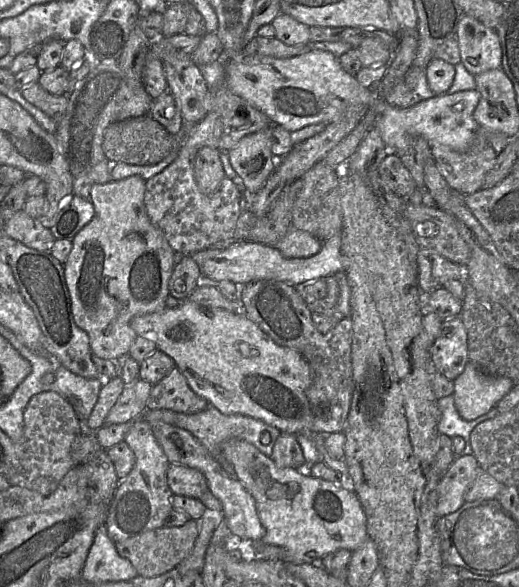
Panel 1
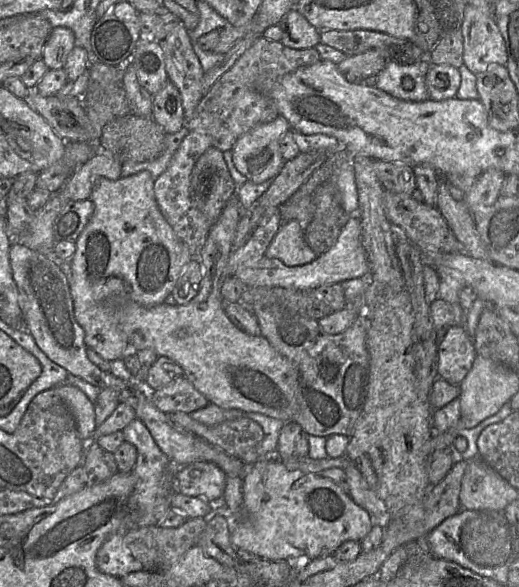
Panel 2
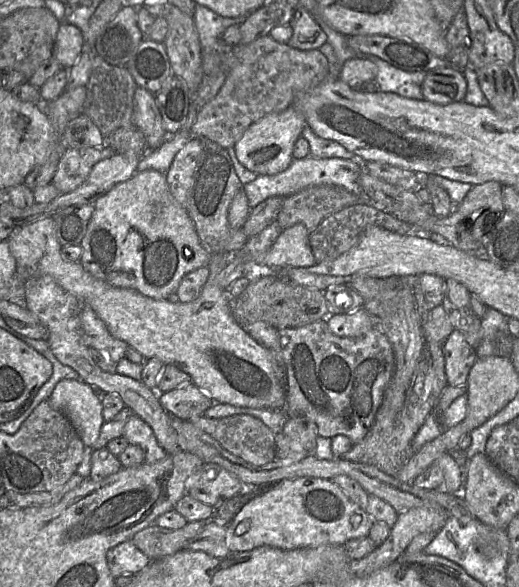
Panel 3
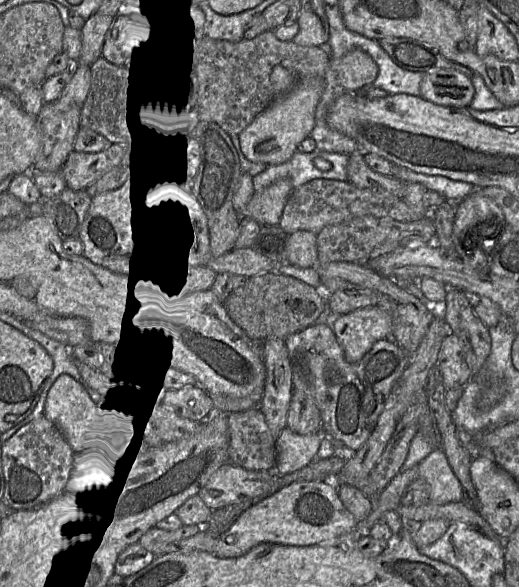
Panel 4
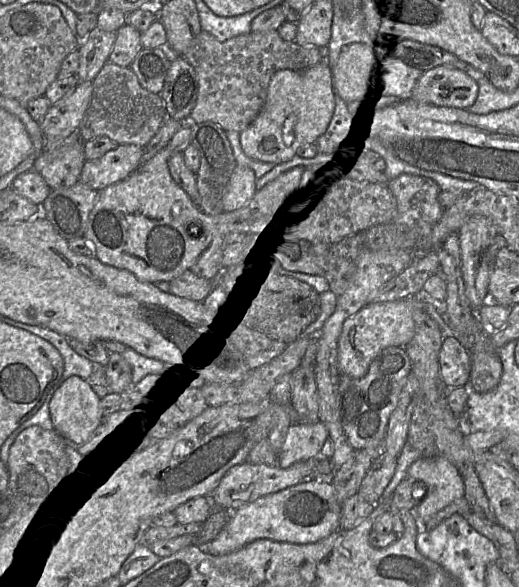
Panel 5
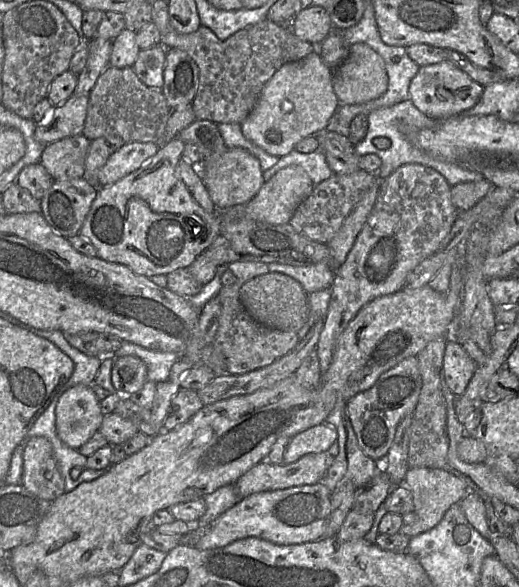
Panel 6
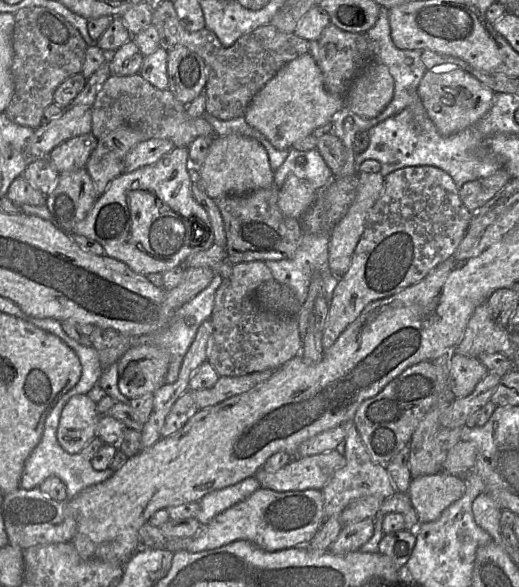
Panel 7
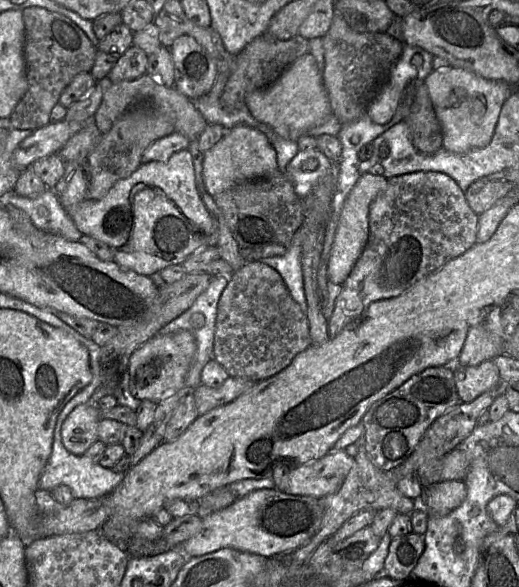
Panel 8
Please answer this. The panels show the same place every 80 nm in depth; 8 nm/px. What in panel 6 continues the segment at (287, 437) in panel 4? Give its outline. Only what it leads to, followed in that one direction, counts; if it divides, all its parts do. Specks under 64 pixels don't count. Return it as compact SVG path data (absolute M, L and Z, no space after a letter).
M321 423L310 427L290 438L283 464L293 463L307 454L326 452L335 441L337 431L334 426Z

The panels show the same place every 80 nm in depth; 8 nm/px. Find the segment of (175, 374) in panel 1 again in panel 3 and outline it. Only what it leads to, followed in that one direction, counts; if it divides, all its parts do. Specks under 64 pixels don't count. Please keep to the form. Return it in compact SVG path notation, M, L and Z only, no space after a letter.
M192 382L159 392L158 400L171 416L187 421L202 416L214 403L206 392Z

